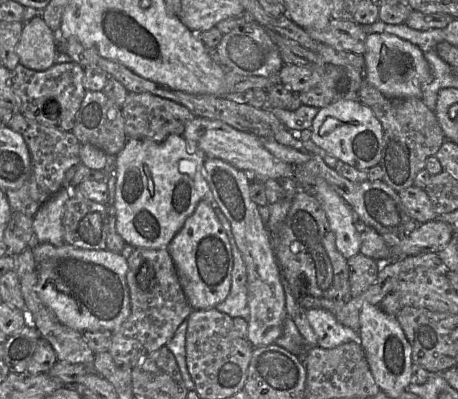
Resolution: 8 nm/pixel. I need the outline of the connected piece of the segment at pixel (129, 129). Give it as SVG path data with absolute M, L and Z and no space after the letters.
M128 92L121 107L127 138L161 142L169 135L182 135L186 124L195 115L185 106L149 92Z

